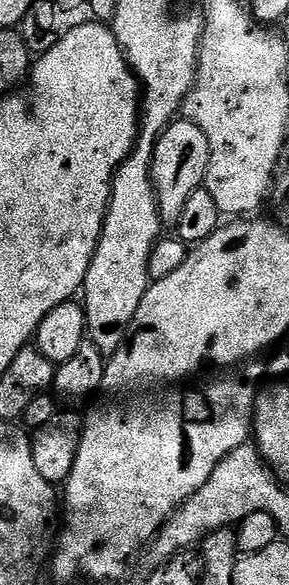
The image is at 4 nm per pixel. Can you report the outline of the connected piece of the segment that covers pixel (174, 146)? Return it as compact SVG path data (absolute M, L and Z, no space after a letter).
M178 118L164 129L154 147L154 164L150 167L154 193L158 199L158 213L162 215L163 225L178 225L180 213L184 211L192 190L205 185L209 161L208 134L204 134L200 126L196 126L191 120Z

